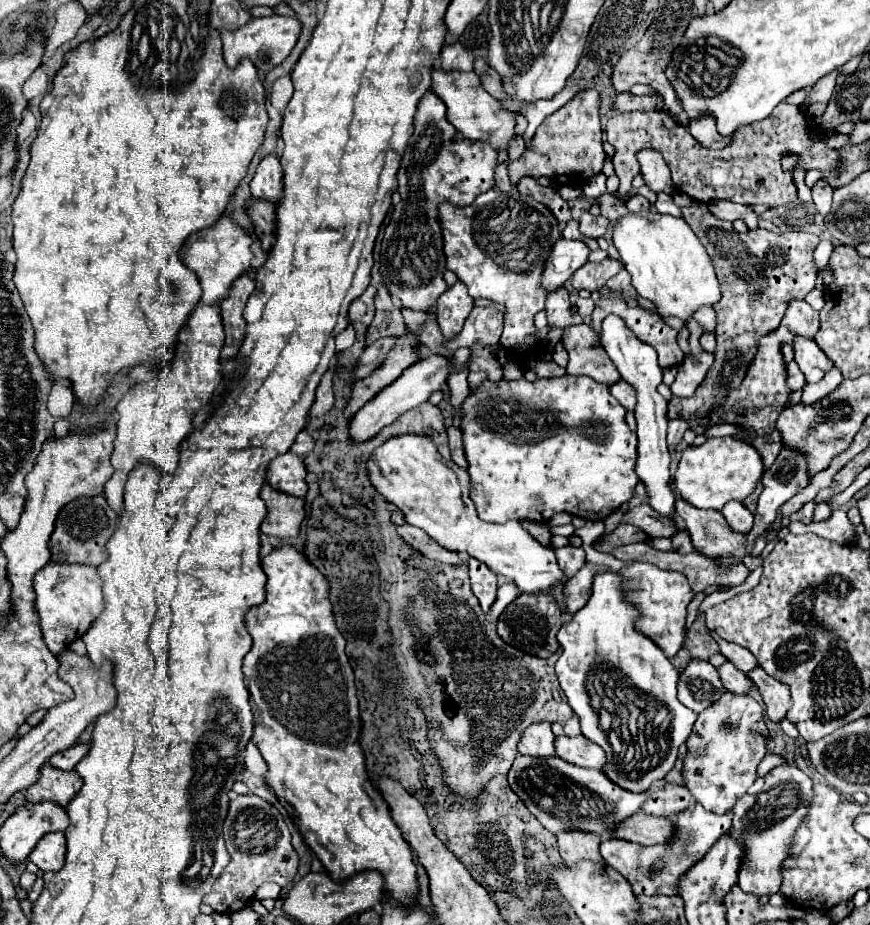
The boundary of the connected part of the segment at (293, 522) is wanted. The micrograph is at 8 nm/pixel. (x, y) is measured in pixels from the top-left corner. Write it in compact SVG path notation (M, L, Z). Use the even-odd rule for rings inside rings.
M269 484L263 486L261 498L267 504L267 516L261 524L261 532L275 538L299 536L299 526L305 520L305 502L289 494L273 490Z

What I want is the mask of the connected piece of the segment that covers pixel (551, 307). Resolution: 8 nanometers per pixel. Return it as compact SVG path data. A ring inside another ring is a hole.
M563 286L549 292L547 302L545 302L545 312L547 312L549 326L567 328L571 324L581 324L581 318L573 318L573 314L569 312L569 306L571 306L569 292Z

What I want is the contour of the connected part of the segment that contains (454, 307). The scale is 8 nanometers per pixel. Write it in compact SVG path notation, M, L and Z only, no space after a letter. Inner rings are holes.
M457 280L453 286L447 288L447 292L439 296L435 304L435 314L445 338L451 338L461 330L471 308L473 308L473 298L467 294L465 284L461 280Z

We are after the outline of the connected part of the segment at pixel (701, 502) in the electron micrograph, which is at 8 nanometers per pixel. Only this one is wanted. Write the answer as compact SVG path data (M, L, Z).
M733 436L707 438L701 446L689 446L683 450L679 468L675 472L675 488L681 498L697 508L721 510L729 500L743 502L763 476L761 454L749 444Z

